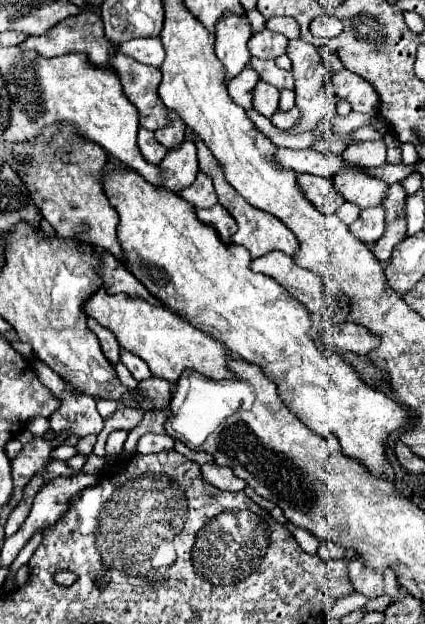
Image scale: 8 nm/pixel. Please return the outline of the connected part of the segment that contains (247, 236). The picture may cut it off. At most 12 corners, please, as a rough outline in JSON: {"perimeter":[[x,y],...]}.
{"perimeter":[[193,135],[199,169],[237,221],[233,245],[253,259],[293,255],[297,237],[277,217],[249,205],[227,183],[221,163]]}

